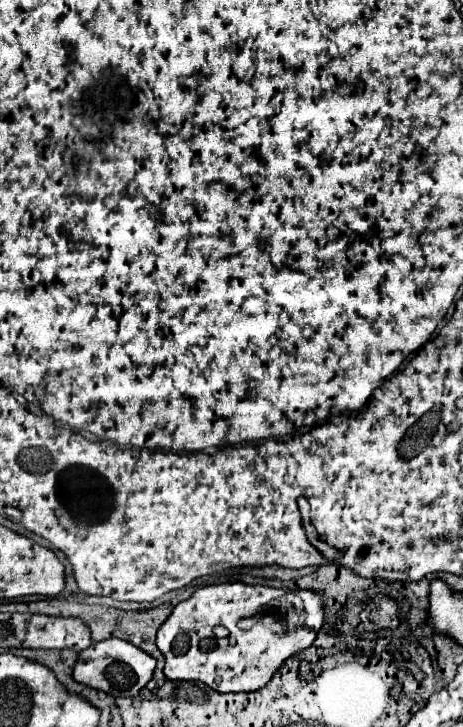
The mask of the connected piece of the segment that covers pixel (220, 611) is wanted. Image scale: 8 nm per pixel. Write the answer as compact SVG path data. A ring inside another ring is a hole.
M225 582L215 586L197 588L191 598L179 602L171 616L163 622L157 632L157 646L165 654L165 676L169 680L199 680L217 692L255 692L273 678L273 674L281 668L281 664L309 648L319 628L325 622L325 596L323 592L313 590L281 590L269 588L263 584L251 586L243 582ZM213 626L225 626L229 630L227 638L215 638Z

